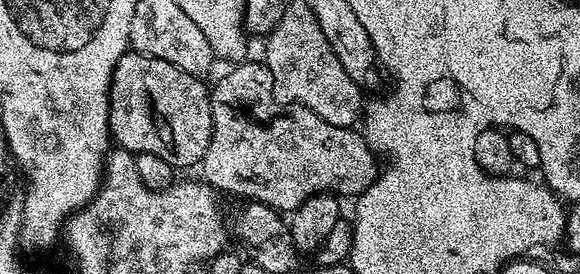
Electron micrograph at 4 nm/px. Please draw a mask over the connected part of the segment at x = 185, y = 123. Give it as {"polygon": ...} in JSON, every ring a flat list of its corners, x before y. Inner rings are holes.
{"polygon":[[127,51,116,64,108,91,108,131,130,153,158,154,177,170,199,165,212,137,212,98,209,85,178,70,162,58]]}

